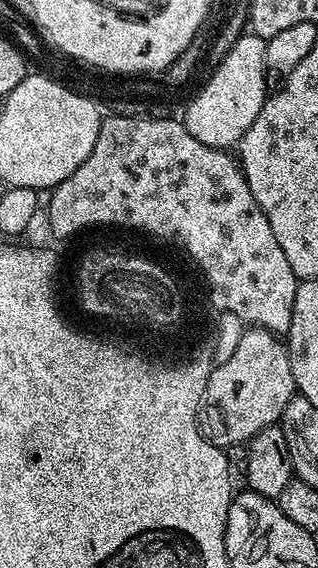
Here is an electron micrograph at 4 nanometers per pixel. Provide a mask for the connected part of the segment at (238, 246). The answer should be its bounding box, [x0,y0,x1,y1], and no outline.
[45,114,299,334]

